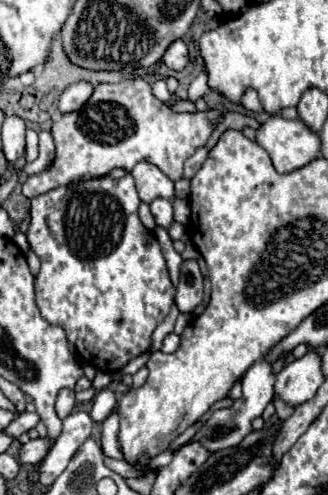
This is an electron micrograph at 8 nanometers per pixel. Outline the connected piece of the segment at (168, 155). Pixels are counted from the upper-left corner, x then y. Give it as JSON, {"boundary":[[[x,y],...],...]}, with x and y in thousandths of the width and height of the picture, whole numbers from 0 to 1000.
{"boundary":[[[430,158],[369,162],[357,170],[302,170],[247,222],[192,230],[186,242],[162,246],[155,271],[174,295],[168,323],[125,352],[82,356],[64,380],[70,396],[107,400],[174,376],[326,356],[351,339],[399,347],[405,335],[430,323],[473,331],[497,352],[509,352],[534,368],[558,360],[558,327],[607,295],[625,295],[649,259],[649,246],[619,226],[527,226],[521,214],[485,206],[466,194],[460,170]]]}

